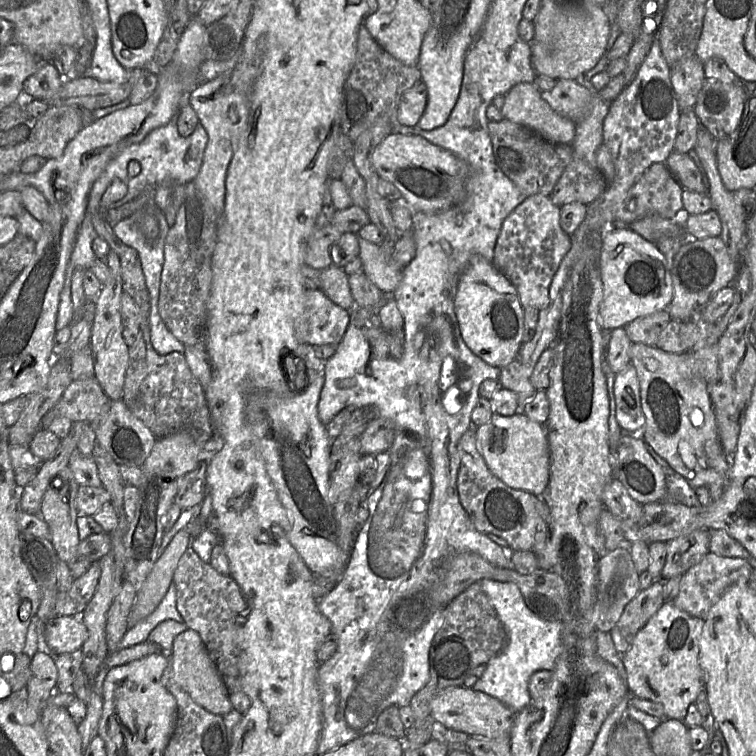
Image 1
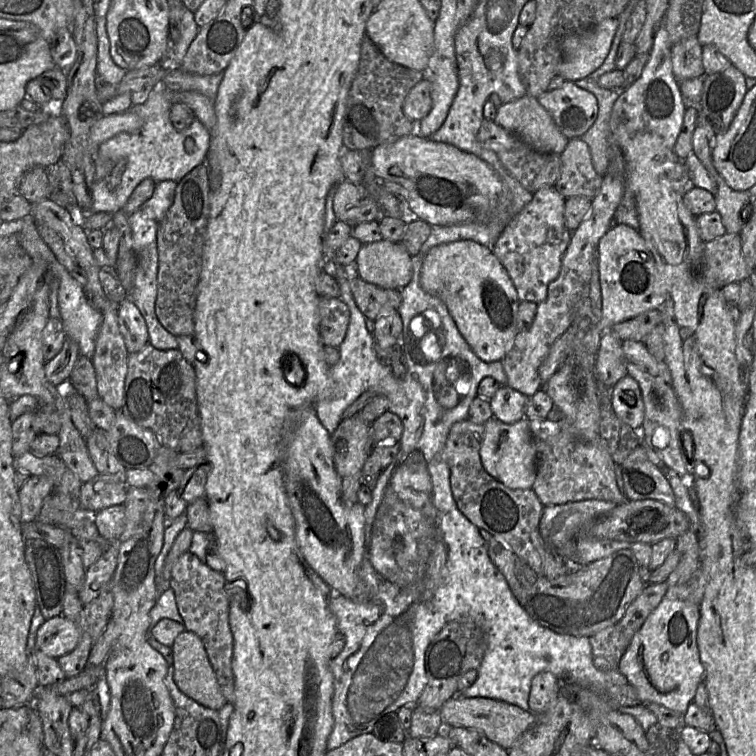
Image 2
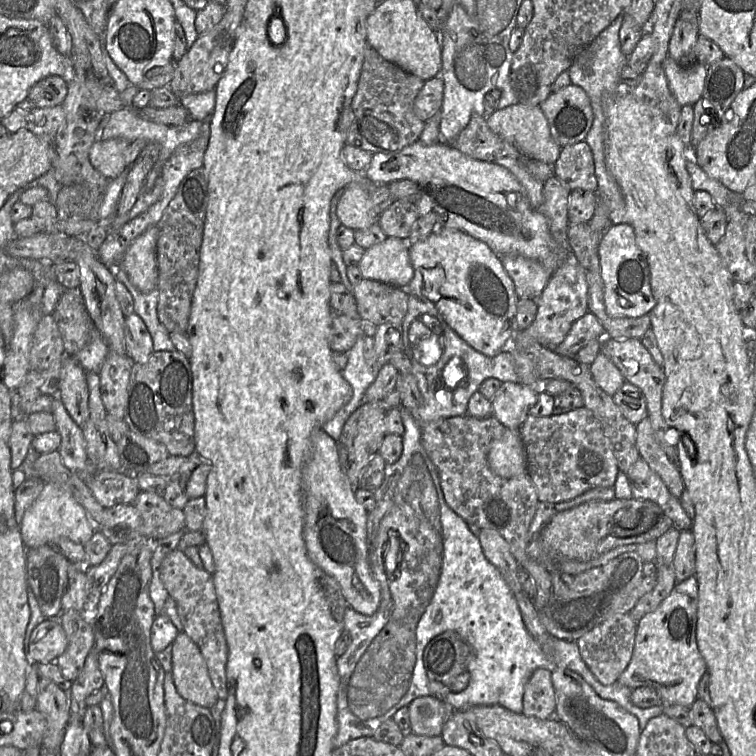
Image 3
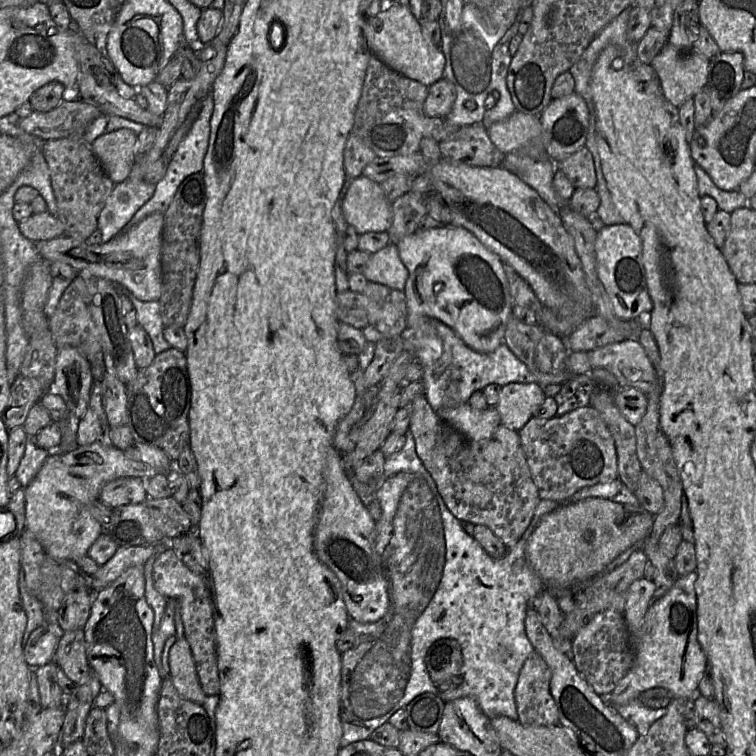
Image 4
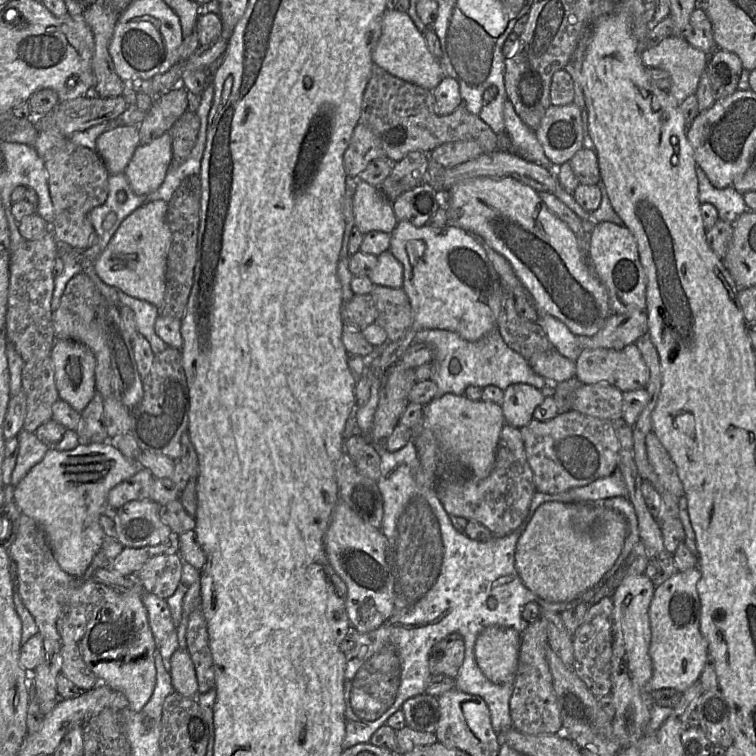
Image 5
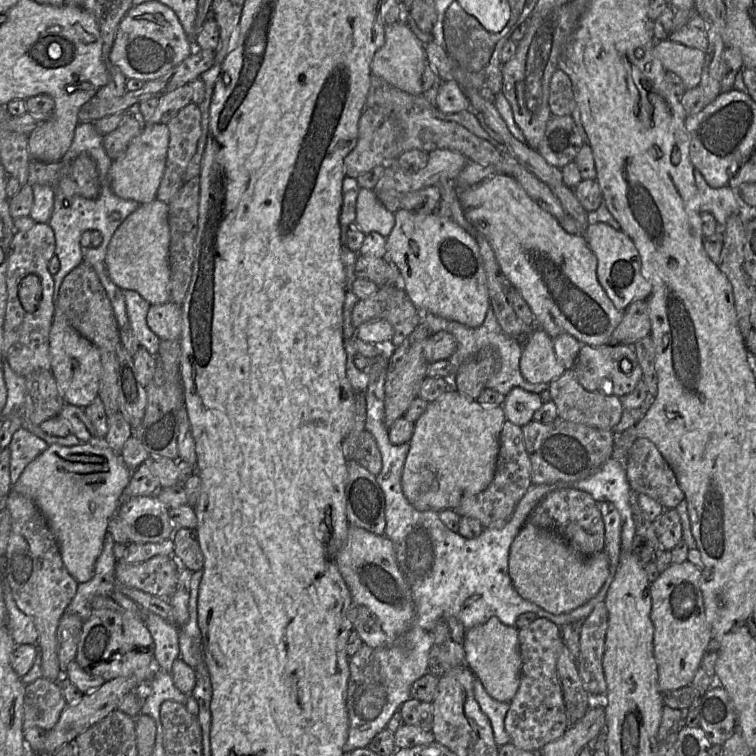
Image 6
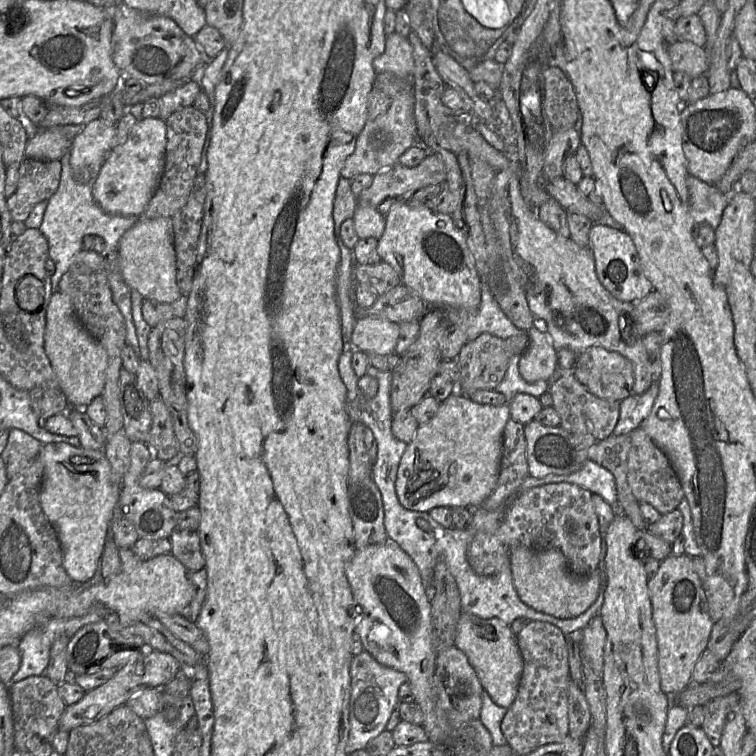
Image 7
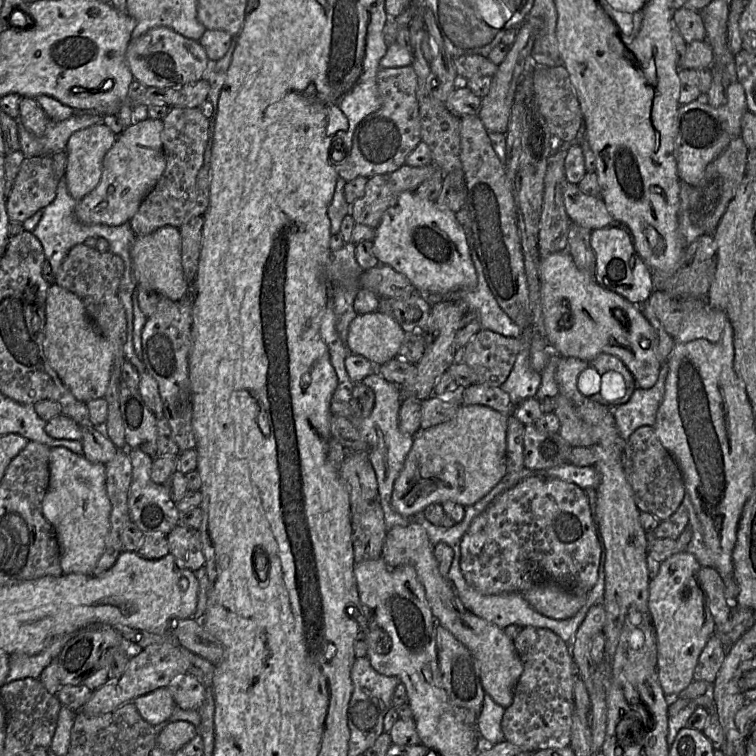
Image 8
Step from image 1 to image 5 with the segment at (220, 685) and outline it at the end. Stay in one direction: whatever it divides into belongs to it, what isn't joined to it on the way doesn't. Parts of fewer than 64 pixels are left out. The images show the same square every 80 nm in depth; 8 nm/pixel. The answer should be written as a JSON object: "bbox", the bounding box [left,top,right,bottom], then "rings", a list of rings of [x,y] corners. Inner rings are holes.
{"bbox":[170,648,199,698],"rings":[[[178,648],[170,658],[171,682],[176,692],[185,698],[199,694],[196,671],[188,650]]]}

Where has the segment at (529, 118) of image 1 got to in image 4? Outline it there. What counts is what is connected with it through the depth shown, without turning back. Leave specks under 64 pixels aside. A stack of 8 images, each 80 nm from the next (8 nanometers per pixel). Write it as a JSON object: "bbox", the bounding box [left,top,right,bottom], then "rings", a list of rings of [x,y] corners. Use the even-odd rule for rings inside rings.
{"bbox":[487,110,548,159],"rings":[[[515,110],[508,118],[494,122],[487,127],[488,135],[493,144],[503,153],[524,153],[533,159],[548,157],[544,143],[543,127],[540,117]]]}

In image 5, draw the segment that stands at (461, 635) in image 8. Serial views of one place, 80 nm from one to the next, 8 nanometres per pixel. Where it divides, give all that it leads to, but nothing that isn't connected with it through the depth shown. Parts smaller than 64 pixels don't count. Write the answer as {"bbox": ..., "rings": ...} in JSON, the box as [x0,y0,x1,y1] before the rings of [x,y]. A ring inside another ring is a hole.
{"bbox":[474,626,520,684],"rings":[[[489,626],[478,635],[474,654],[485,677],[495,684],[515,680],[520,653],[520,634],[508,627]]]}

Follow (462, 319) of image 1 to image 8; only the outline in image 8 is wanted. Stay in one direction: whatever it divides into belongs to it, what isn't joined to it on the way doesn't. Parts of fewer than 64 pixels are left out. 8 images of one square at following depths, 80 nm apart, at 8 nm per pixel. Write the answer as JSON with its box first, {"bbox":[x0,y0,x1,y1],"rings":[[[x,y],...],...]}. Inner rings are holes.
{"bbox":[373,191,477,294],"rings":[[[414,191],[402,192],[396,202],[383,213],[376,227],[373,253],[379,261],[378,264],[388,265],[403,274],[421,294],[473,290],[477,286],[476,270],[456,213],[437,205],[436,202],[419,197]]]}

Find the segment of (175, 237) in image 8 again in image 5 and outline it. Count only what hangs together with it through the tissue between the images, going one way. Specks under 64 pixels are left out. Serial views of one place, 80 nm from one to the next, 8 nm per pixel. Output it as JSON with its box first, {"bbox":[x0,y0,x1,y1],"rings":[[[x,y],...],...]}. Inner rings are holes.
{"bbox":[94,200,172,308],"rings":[[[163,200],[145,202],[135,209],[123,220],[94,263],[96,273],[106,284],[158,308],[164,301],[166,263],[172,242],[167,211],[168,203]]]}

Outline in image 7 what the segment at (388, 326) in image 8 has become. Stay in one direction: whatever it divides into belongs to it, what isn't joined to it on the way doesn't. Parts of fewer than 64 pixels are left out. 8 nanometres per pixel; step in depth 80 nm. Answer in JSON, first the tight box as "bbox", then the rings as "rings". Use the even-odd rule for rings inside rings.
{"bbox":[351,317,399,355],"rings":[[[362,317],[355,322],[351,343],[366,354],[389,355],[395,353],[399,325],[379,317]]]}

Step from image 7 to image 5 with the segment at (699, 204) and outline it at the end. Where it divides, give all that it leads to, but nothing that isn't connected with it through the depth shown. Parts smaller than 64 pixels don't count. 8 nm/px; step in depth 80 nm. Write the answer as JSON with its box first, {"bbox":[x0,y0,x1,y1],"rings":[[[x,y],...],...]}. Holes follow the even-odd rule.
{"bbox":[695,164,748,224],"rings":[[[697,164],[695,171],[698,178],[700,203],[713,204],[718,210],[719,219],[732,224],[740,214],[747,211],[748,206],[744,201],[743,194],[732,186],[717,189],[711,184],[704,170]]]}

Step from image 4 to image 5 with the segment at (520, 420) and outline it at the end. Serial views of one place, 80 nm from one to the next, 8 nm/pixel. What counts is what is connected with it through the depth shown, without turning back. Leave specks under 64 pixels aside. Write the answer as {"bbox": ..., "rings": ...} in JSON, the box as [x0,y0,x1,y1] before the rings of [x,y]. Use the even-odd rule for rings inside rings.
{"bbox":[501,383,544,428],"rings":[[[517,383],[503,391],[501,403],[505,422],[516,428],[526,426],[533,418],[536,407],[544,402],[542,391],[532,385]]]}

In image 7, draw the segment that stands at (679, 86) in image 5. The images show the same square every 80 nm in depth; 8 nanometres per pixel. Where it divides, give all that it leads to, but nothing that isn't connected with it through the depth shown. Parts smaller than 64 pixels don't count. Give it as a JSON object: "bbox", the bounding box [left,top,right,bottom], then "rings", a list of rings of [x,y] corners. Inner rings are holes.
{"bbox":[667,41,710,78],"rings":[[[677,41],[667,44],[672,66],[675,71],[682,71],[695,78],[707,74],[710,67],[709,53],[705,47],[700,47],[689,41]]]}

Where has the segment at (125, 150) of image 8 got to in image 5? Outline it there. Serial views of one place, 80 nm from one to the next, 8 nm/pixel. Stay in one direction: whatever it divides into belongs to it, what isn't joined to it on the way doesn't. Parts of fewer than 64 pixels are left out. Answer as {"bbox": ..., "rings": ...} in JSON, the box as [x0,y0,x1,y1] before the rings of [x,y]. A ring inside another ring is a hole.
{"bbox":[124,131,172,195],"rings":[[[169,131],[147,144],[139,144],[128,163],[124,175],[136,195],[149,195],[164,181],[172,160]]]}

